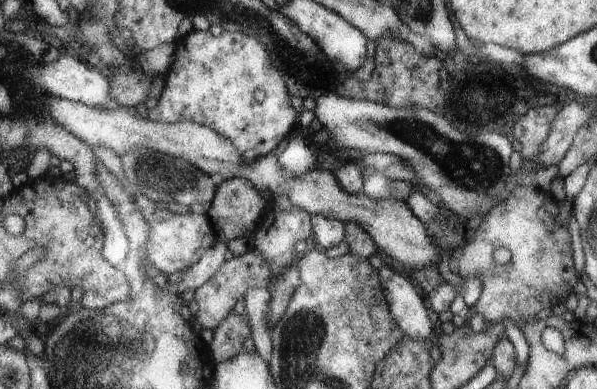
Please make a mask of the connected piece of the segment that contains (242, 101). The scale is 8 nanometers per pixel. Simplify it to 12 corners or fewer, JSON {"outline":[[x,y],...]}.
{"outline":[[258,38],[178,39],[150,120],[216,130],[241,155],[297,125]]}

